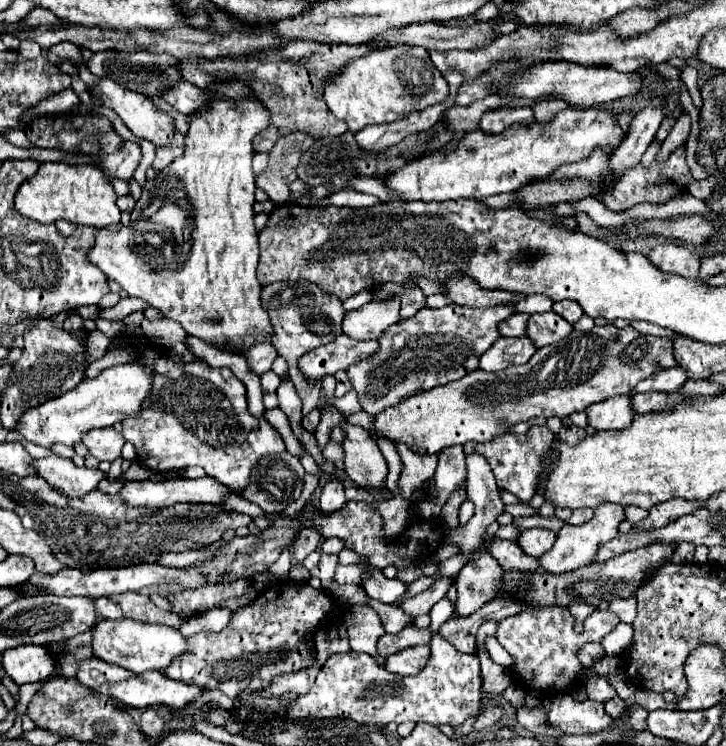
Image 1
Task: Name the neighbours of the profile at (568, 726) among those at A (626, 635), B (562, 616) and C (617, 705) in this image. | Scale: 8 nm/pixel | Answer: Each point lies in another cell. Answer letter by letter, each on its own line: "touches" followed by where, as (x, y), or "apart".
A: apart
B: touches (556, 695)
C: touches (607, 713)

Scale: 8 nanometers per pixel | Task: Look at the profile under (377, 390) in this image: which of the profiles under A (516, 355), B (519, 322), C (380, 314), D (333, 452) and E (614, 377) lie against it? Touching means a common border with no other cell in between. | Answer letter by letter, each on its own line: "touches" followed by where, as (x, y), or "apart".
A: touches (489, 347)
B: touches (503, 321)
C: touches (389, 328)
D: apart
E: touches (425, 390)

